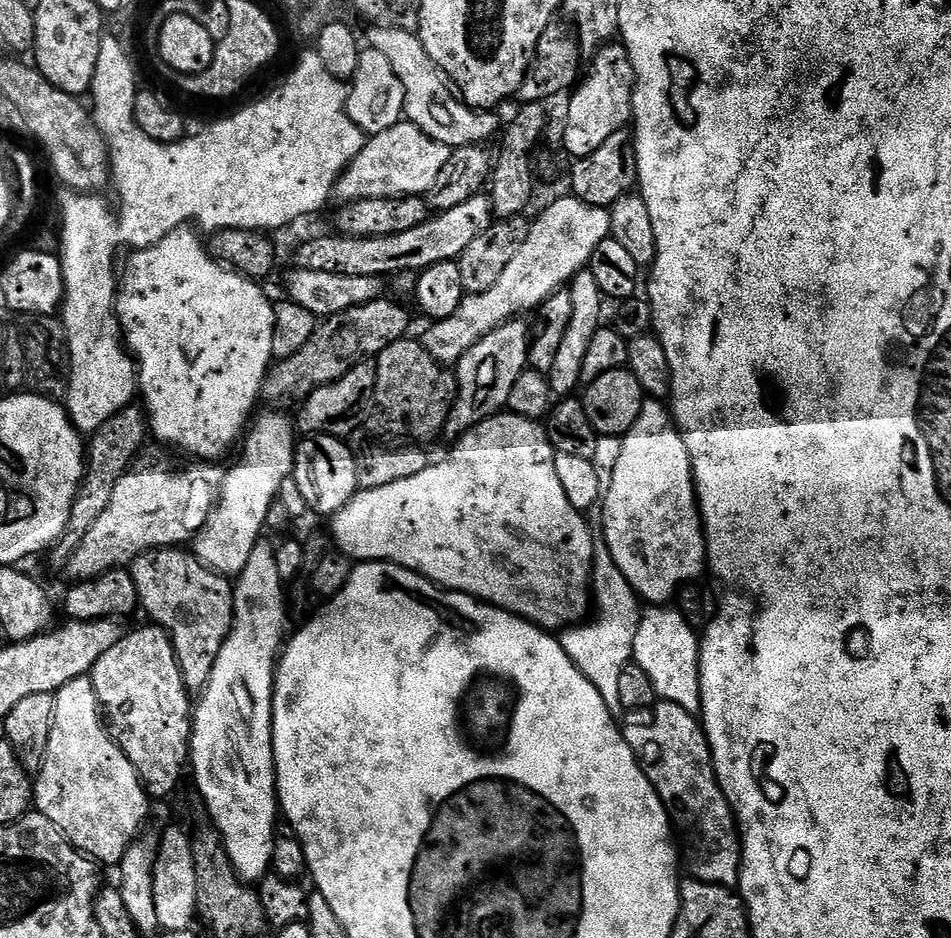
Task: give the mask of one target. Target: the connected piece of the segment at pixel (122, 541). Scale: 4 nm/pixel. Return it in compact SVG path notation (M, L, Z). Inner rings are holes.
M192 462L184 472L184 480L180 480L178 469L163 468L160 464L152 464L141 472L125 472L118 486L114 486L114 494L110 494L110 506L102 510L102 518L94 522L63 565L62 572L69 576L69 581L93 580L107 572L127 569L144 552L187 545L184 543L189 543L204 527L206 513L214 504L213 493L211 496L200 492L203 467L203 463Z

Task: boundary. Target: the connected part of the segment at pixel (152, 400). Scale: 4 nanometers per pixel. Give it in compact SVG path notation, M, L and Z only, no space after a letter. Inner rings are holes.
M181 226L165 231L165 236L153 248L144 248L141 252L133 254L128 269L125 272L123 269L122 272L122 283L119 285L116 298L116 315L120 317L120 327L126 333L126 347L138 361L138 392L142 400L144 396L142 404L150 421L151 435L157 436L164 444L173 444L174 447L189 452L192 458L209 462L208 460L218 459L240 435L245 435L249 427L248 415L255 410L256 399L261 399L264 378L268 375L274 360L274 304L271 299L268 301L264 297L263 290L259 288L261 285L255 279L249 279L225 266L221 261L213 259L209 255L205 241L200 241L190 229L191 227Z

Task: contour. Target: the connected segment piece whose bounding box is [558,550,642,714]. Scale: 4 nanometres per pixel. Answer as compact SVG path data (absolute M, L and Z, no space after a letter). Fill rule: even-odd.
M607 550L597 551L592 582L594 615L587 622L563 629L558 639L574 666L578 666L581 674L596 687L598 694L602 694L602 702L606 702L612 713L620 714L625 711L625 706L619 698L618 682L622 679L622 670L632 660L634 634L638 634L640 629L642 601L630 582L626 582L622 570L618 570Z

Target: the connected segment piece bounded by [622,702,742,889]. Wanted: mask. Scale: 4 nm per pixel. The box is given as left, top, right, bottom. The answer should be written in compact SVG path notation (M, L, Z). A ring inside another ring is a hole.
M671 702L657 703L652 714L649 724L623 725L624 741L640 761L646 778L660 795L664 807L668 809L669 817L678 833L679 843L682 845L683 863L684 860L688 863L687 875L693 880L701 880L707 884L722 884L725 888L735 889L742 867L742 837L732 803L728 801L720 785L720 779L716 776L712 748L708 744L701 721L688 709Z

